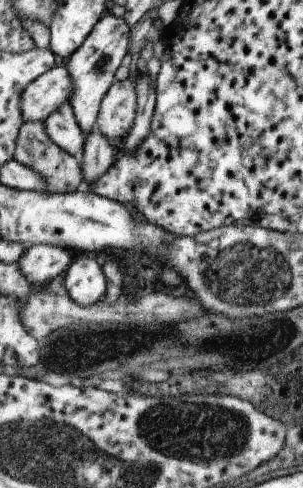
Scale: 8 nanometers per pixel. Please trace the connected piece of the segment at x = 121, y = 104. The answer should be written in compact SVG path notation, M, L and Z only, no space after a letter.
M130 79L115 80L103 98L95 128L106 138L125 138L136 118L136 109L135 83Z

